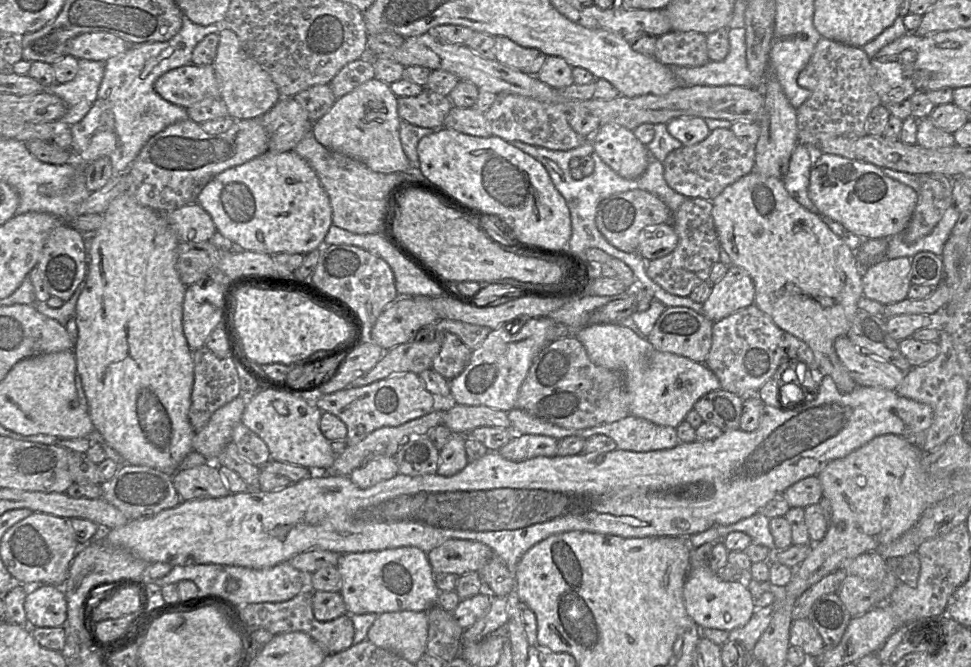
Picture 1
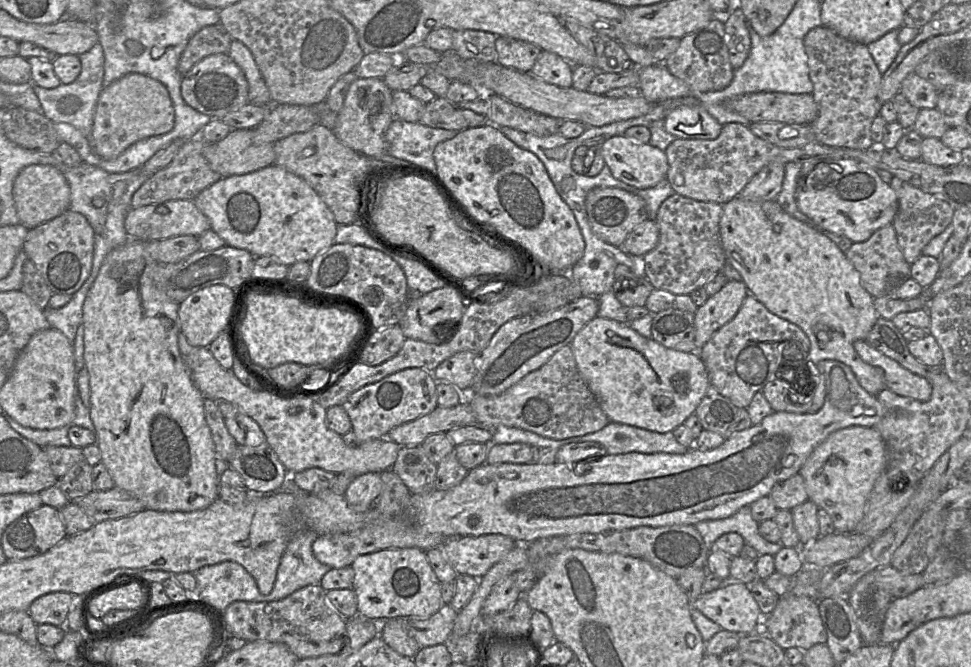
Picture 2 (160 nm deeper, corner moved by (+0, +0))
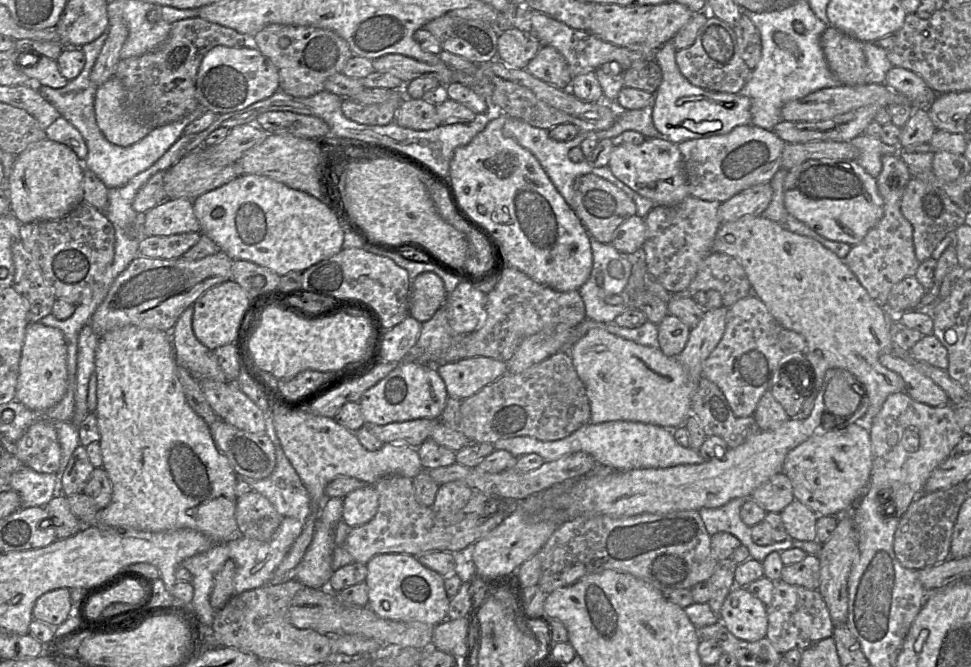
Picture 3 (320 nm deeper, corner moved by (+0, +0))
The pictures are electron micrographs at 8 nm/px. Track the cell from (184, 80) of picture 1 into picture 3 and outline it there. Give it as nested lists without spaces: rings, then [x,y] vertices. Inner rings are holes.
[[[215,46],[203,57],[196,77],[199,105],[216,114],[244,109],[279,90],[277,68],[256,47]]]

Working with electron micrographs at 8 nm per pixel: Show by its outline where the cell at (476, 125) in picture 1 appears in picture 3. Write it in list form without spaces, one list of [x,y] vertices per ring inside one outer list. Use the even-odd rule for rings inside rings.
[[[404,97],[394,122],[404,128],[427,131],[439,126],[436,106],[422,99]]]

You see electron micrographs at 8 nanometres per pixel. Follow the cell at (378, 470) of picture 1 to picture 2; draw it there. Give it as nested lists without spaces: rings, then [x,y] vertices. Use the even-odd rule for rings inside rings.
[[[369,472],[355,476],[344,497],[355,511],[364,512],[374,505],[382,490],[380,473]]]

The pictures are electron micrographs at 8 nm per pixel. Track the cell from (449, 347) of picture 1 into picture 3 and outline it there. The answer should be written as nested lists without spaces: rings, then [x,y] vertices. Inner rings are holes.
[[[472,357],[435,365],[448,397],[464,400],[508,372],[507,362],[489,357]]]

